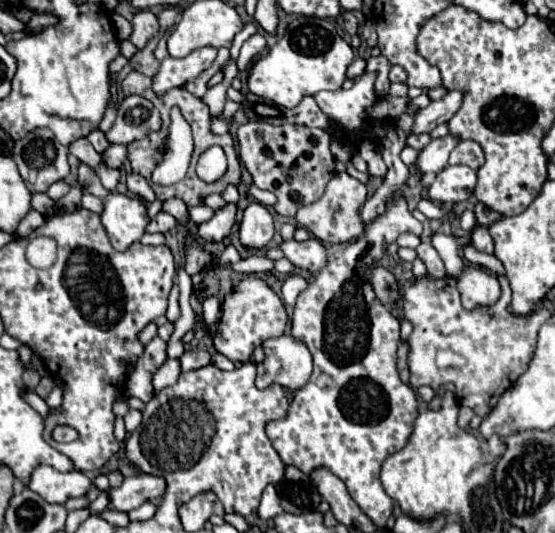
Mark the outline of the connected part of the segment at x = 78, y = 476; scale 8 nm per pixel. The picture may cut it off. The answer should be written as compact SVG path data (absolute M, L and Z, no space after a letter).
M38 465L28 481L28 489L48 503L66 503L68 497L82 497L92 481L82 471L56 471L50 465Z

